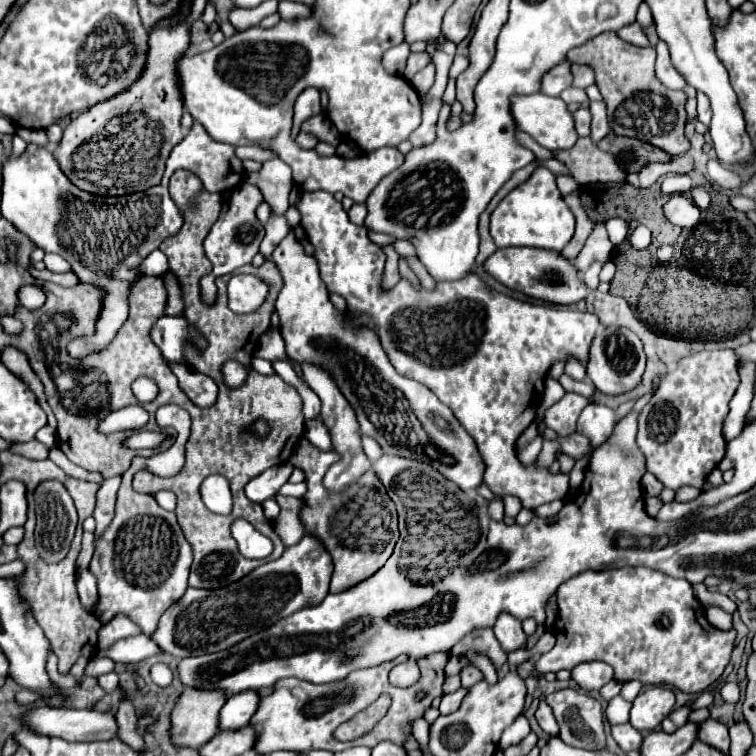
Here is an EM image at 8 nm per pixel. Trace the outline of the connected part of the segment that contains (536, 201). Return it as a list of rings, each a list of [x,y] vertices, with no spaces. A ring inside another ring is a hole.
[[[539,166],[527,182],[511,190],[491,214],[491,236],[497,248],[537,246],[561,252],[565,244],[573,238],[573,230],[575,230],[575,216],[557,188],[555,174],[543,166]]]

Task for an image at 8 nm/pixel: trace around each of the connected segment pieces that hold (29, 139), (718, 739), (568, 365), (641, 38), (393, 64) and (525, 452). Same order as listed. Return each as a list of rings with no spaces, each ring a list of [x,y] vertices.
[[[17,128],[17,134],[27,142],[27,144],[39,144],[45,146],[47,144],[47,136],[43,130],[29,130],[29,128]]]
[[[711,718],[701,722],[699,730],[697,730],[697,738],[707,744],[713,744],[715,748],[723,750],[725,754],[729,752],[729,728],[723,722],[717,722]]]
[[[571,356],[565,362],[565,372],[575,378],[575,380],[583,380],[585,378],[585,364],[581,364],[581,360],[575,360],[575,356]]]
[[[637,22],[627,24],[625,28],[621,28],[621,32],[617,32],[617,36],[619,36],[621,40],[625,40],[625,42],[633,44],[633,46],[649,46],[647,36],[645,36],[643,28],[641,28]]]
[[[406,42],[390,48],[382,57],[383,67],[391,74],[402,75],[410,54],[410,46]]]
[[[537,436],[534,440],[528,443],[518,452],[518,458],[524,465],[529,465],[534,462],[542,449],[543,438]]]

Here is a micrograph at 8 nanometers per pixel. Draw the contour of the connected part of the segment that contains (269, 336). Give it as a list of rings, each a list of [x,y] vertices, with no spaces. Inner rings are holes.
[[[269,328],[269,332],[265,332],[265,336],[261,336],[261,340],[259,340],[259,356],[269,360],[269,362],[287,360],[285,342],[283,342],[277,328]]]

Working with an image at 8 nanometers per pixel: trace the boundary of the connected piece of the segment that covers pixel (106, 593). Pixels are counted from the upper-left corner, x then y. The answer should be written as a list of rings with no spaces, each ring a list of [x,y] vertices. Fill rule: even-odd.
[[[131,464],[131,468],[123,474],[123,484],[119,488],[119,498],[117,498],[117,506],[115,506],[115,518],[109,524],[109,528],[105,530],[105,534],[101,536],[101,540],[97,540],[97,544],[95,544],[95,554],[93,554],[93,560],[91,560],[91,572],[95,574],[97,586],[99,586],[99,602],[95,606],[95,616],[105,624],[115,614],[123,612],[133,622],[137,622],[143,628],[143,632],[149,636],[157,628],[157,622],[159,622],[161,614],[185,594],[189,566],[191,566],[193,556],[191,556],[189,542],[181,534],[181,528],[177,524],[175,514],[163,510],[155,502],[153,496],[135,492],[133,486],[131,486],[133,476],[135,476],[135,470],[133,470],[133,464]],[[141,516],[153,516],[153,518],[143,520],[139,524],[137,522],[133,524],[133,518],[141,518]]]

